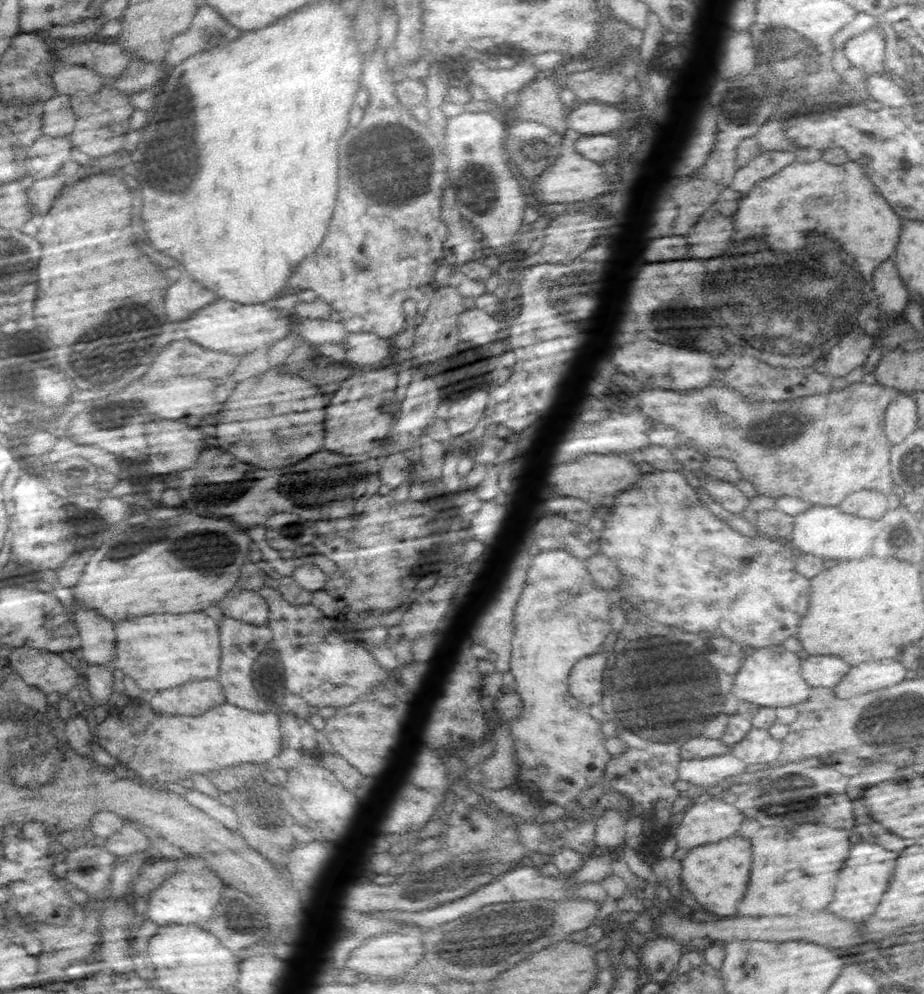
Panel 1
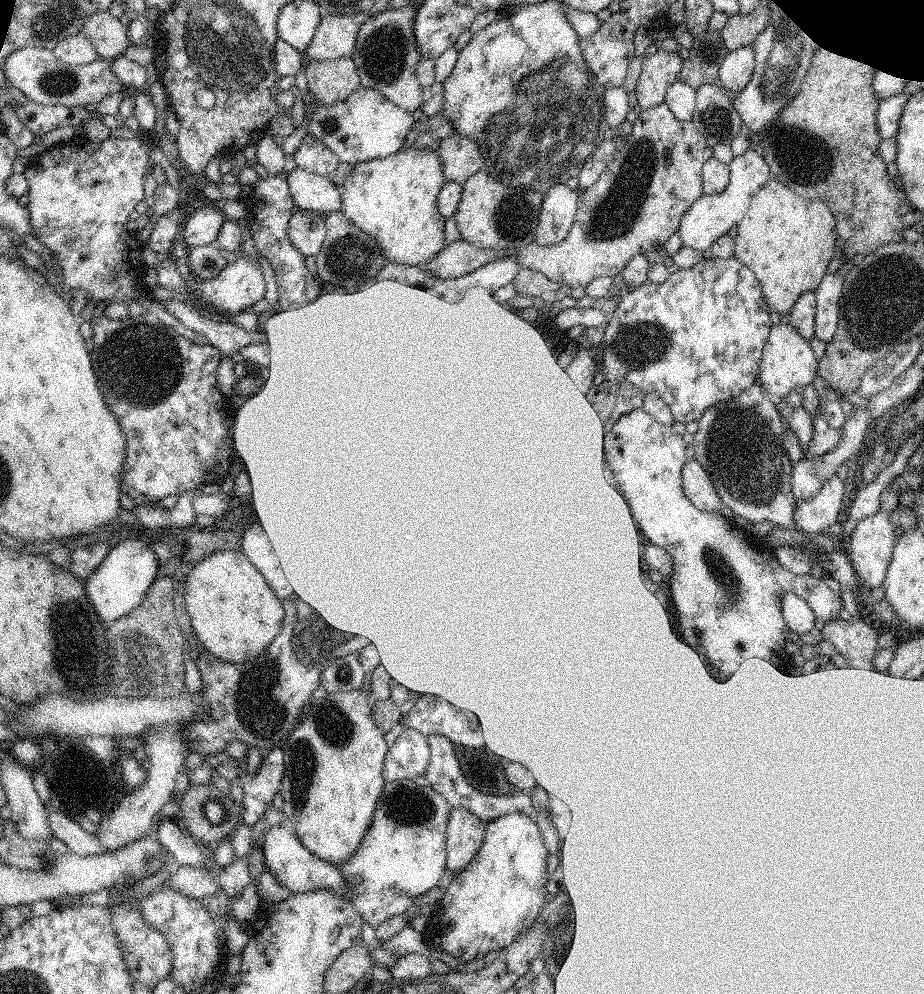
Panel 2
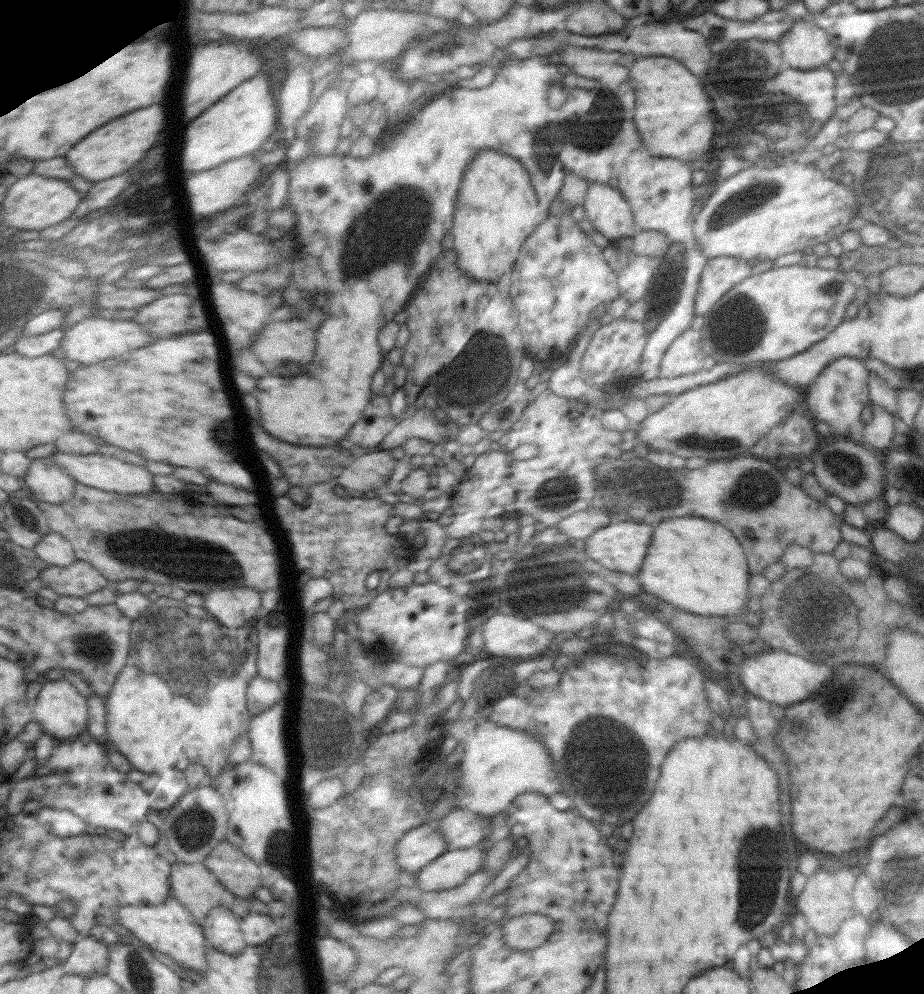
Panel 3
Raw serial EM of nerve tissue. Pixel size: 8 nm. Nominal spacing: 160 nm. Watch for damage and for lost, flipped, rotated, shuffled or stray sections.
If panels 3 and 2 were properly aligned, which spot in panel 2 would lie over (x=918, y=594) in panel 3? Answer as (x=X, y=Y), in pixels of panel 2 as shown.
(x=104, y=762)

